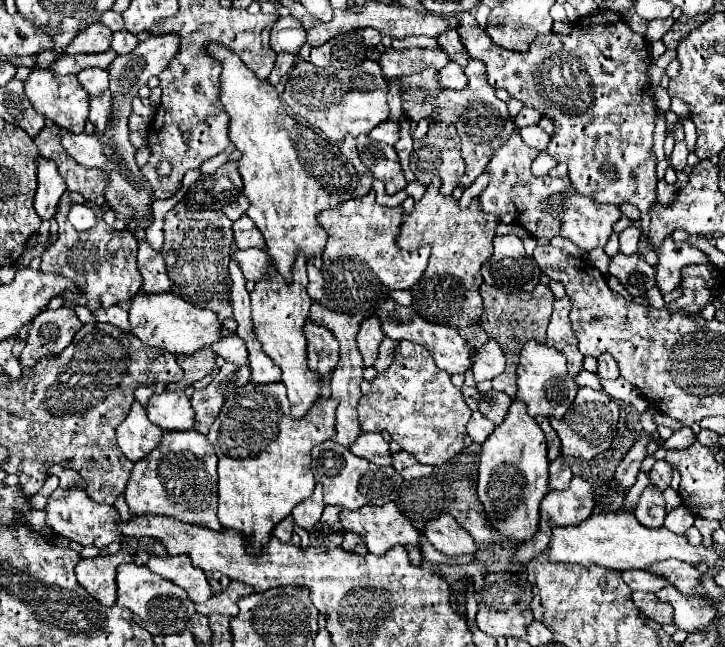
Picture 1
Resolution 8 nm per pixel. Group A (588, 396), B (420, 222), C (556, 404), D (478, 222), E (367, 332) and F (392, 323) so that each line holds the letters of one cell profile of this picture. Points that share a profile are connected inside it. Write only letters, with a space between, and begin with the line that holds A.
A
B D
C
E
F

